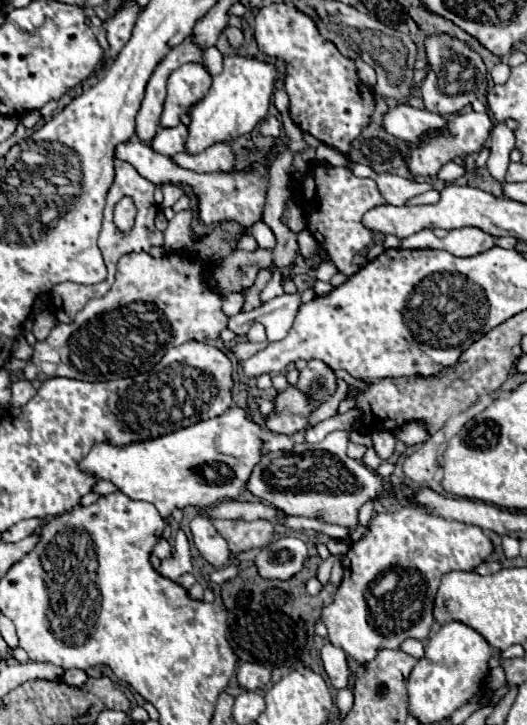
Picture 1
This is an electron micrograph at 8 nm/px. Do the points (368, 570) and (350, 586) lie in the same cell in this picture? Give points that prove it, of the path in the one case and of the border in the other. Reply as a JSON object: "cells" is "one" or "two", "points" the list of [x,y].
{"cells":"one","points":[[361,583]]}

